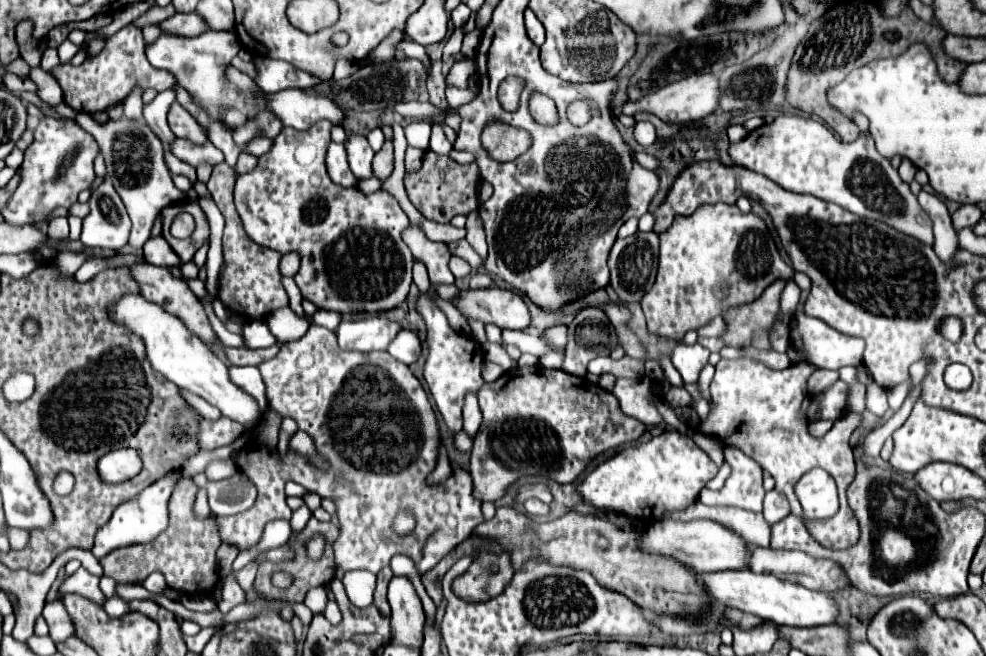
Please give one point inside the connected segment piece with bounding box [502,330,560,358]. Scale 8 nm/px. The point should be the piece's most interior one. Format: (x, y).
(526, 343)

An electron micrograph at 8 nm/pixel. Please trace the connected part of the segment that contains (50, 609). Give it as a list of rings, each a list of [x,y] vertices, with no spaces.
[[[62,600],[46,602],[46,606],[42,610],[42,616],[46,618],[46,622],[50,626],[50,634],[62,634],[62,636],[74,636],[76,634],[74,620],[68,614]]]

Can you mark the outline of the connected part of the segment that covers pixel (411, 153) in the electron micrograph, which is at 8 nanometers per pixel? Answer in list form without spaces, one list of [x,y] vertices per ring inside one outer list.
[[[408,148],[408,150],[406,150],[406,172],[408,172],[408,170],[418,170],[422,156],[424,156],[424,150]]]

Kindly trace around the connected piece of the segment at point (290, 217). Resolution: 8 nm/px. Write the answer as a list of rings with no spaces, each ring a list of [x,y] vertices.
[[[320,120],[302,132],[282,128],[272,148],[258,158],[256,168],[236,178],[236,210],[254,242],[280,254],[300,254],[300,270],[294,280],[306,300],[318,308],[340,314],[380,314],[398,308],[406,300],[412,284],[414,258],[408,244],[402,240],[402,230],[410,226],[410,220],[398,200],[386,190],[364,196],[356,188],[342,188],[330,180],[326,172],[326,148],[332,142],[330,130],[332,122],[328,120]]]

